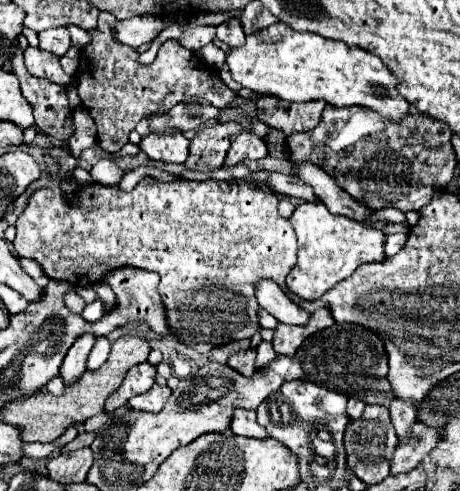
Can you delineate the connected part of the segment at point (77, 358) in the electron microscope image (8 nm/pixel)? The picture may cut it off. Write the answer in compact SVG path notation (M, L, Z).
M83 334L69 348L69 352L67 352L67 356L65 356L63 364L61 364L61 378L63 378L65 386L71 386L73 382L77 382L83 376L87 356L89 356L89 350L93 348L95 340L97 340L95 334Z

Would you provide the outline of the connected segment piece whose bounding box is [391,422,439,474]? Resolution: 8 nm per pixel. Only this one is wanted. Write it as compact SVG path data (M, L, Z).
M415 424L409 430L409 436L401 440L391 458L391 474L409 472L419 464L419 458L427 454L439 442L439 430L427 428L425 424Z

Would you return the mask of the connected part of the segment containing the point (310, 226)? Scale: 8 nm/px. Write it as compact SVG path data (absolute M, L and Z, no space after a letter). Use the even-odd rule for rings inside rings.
M305 202L295 208L289 220L297 232L299 252L297 252L297 264L287 276L287 286L291 288L291 292L295 292L305 300L321 298L337 282L349 278L361 264L385 260L383 232L367 228L363 224L355 224L355 220L347 220L345 216L335 216L327 210L325 204Z

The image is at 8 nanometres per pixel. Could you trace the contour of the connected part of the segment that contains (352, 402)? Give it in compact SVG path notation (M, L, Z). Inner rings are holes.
M349 397L347 402L347 413L351 418L357 420L361 418L363 410L366 406L367 404L362 400L355 397Z

